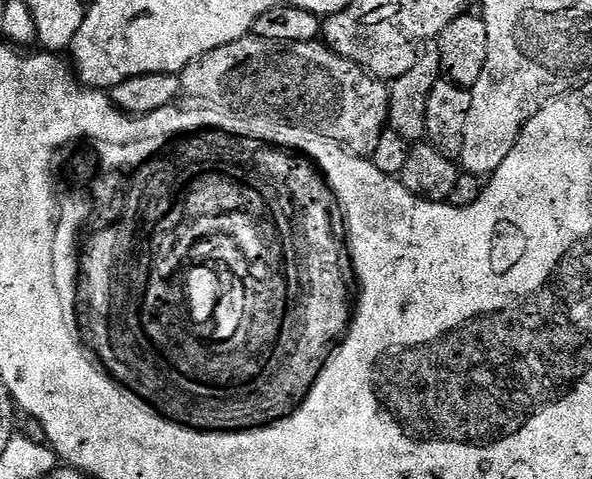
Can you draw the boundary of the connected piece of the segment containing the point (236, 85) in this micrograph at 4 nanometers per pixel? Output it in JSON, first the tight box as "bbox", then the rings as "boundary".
{"bbox":[181,36,391,156],"boundary":[[[254,36],[233,40],[233,44],[221,44],[221,48],[205,52],[205,56],[197,56],[197,60],[181,72],[181,90],[199,102],[208,102],[212,108],[274,116],[295,128],[312,130],[360,156],[374,152],[379,133],[388,125],[391,95],[386,81],[373,77],[368,70],[341,57],[322,41],[282,42]]]}

